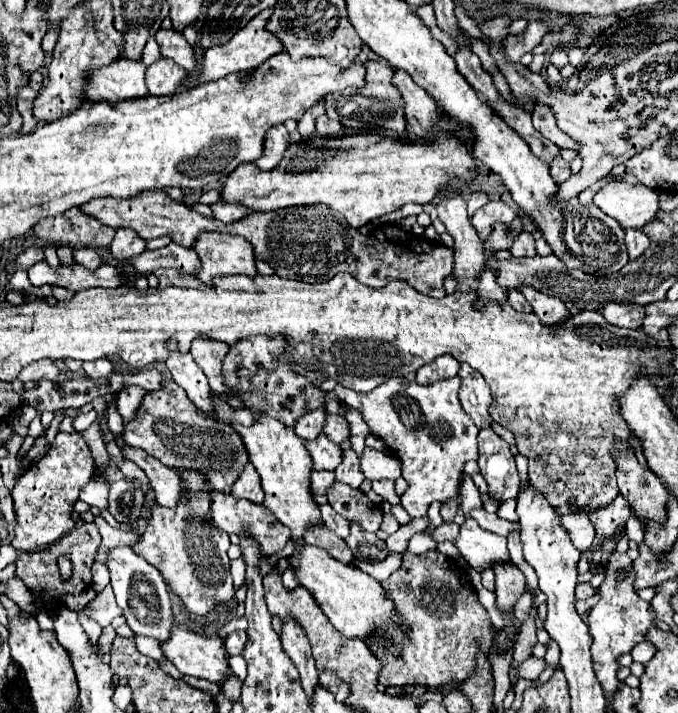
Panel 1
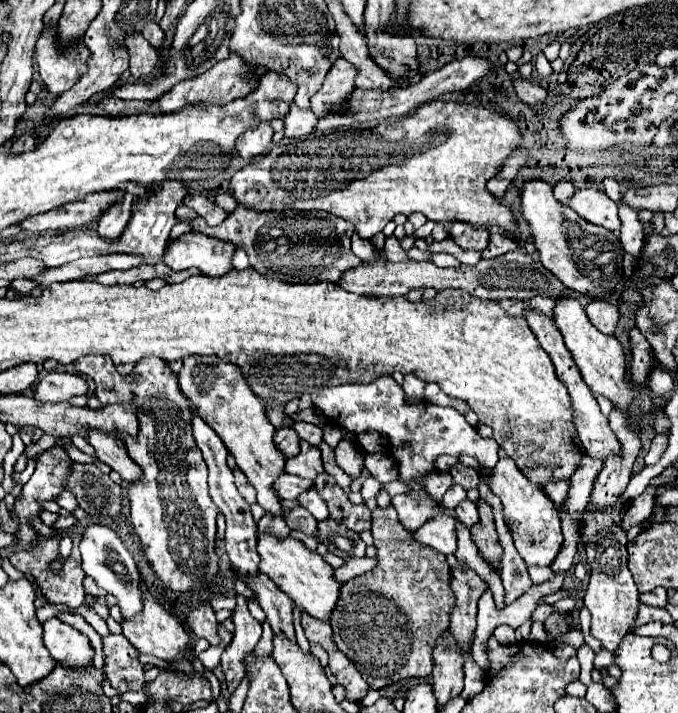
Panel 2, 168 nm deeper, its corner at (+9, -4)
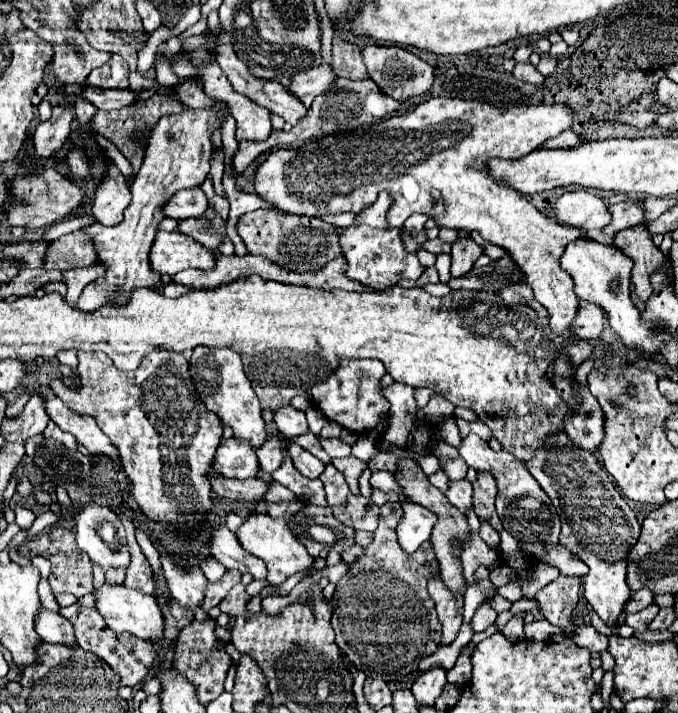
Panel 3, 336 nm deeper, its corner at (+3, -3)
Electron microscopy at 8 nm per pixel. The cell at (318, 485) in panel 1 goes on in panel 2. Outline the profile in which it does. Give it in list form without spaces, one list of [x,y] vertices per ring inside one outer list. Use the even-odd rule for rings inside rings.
[[[283,475],[277,479],[277,485],[273,485],[273,489],[277,489],[277,495],[283,501],[295,501],[311,485],[313,485],[313,481],[309,481],[309,479],[301,479],[295,475]]]

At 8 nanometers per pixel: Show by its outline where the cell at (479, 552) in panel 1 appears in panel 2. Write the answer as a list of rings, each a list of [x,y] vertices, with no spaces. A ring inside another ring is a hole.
[[[439,513],[435,517],[431,517],[429,521],[425,521],[425,525],[421,525],[421,529],[415,529],[413,539],[429,545],[433,549],[437,549],[439,553],[451,555],[457,549],[457,535],[455,535],[455,519]]]

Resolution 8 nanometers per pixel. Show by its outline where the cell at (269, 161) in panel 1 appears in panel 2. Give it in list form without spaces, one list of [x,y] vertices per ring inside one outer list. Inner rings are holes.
[[[261,123],[257,125],[257,129],[247,129],[239,139],[237,139],[237,151],[241,153],[243,159],[251,161],[255,157],[259,157],[271,143],[273,137],[273,129],[269,123]]]

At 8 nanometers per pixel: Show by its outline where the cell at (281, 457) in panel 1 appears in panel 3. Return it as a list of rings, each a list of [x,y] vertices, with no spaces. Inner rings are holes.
[[[199,346],[193,350],[193,356],[189,360],[189,374],[193,378],[193,384],[199,392],[199,398],[203,400],[203,404],[219,416],[223,426],[229,426],[233,430],[235,438],[249,440],[253,450],[257,452],[263,446],[263,442],[267,440],[267,432],[265,432],[265,420],[261,416],[259,398],[243,372],[241,356],[237,352],[233,352],[231,348],[211,350],[211,348]]]

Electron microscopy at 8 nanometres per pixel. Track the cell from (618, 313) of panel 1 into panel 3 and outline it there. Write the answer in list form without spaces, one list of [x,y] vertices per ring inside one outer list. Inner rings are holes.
[[[579,302],[579,314],[575,318],[575,336],[583,340],[599,340],[605,330],[605,312],[597,304]]]

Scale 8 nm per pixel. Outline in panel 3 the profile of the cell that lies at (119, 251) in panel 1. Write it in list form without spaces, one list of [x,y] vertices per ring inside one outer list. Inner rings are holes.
[[[115,164],[109,166],[105,180],[97,188],[93,216],[103,226],[117,226],[123,220],[125,208],[131,204],[131,190]]]

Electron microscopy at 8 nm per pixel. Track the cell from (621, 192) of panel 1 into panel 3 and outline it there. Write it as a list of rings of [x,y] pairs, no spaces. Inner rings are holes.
[[[581,188],[573,192],[565,192],[553,204],[553,212],[557,216],[557,222],[581,230],[599,232],[607,224],[611,224],[611,212],[603,202],[603,198]]]

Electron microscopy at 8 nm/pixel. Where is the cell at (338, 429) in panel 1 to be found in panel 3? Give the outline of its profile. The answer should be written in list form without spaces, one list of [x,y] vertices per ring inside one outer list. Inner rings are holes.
[[[293,406],[279,408],[279,410],[273,412],[273,416],[275,416],[275,422],[277,422],[279,432],[285,438],[295,438],[295,436],[301,436],[301,434],[307,434],[309,432],[309,424],[307,424],[305,412],[295,410]]]

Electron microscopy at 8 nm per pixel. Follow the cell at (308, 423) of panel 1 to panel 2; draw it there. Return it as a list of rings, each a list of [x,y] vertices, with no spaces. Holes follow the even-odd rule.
[[[281,427],[275,431],[273,441],[277,445],[277,449],[281,449],[281,453],[285,453],[285,457],[293,457],[299,453],[299,437],[291,427]]]

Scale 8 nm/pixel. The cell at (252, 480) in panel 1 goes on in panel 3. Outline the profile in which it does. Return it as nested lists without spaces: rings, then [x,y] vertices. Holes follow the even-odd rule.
[[[229,438],[223,440],[221,446],[217,448],[215,470],[225,478],[247,480],[247,478],[257,478],[259,462],[251,444],[247,444],[245,440]]]

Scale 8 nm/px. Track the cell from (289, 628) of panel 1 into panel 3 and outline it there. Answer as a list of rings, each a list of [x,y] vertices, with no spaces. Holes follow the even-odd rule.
[[[219,526],[217,530],[211,532],[209,550],[227,570],[239,570],[241,574],[251,574],[253,580],[267,578],[267,568],[265,568],[263,560],[245,552],[245,548],[239,544],[237,536],[227,526]]]

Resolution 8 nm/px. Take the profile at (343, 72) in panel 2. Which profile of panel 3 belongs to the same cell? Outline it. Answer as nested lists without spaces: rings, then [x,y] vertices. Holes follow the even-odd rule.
[[[321,64],[319,68],[311,68],[295,74],[291,78],[291,92],[295,92],[295,96],[299,96],[299,100],[303,100],[303,104],[307,104],[309,108],[315,96],[325,94],[333,88],[335,80],[337,80],[337,74],[333,72],[333,66]]]

